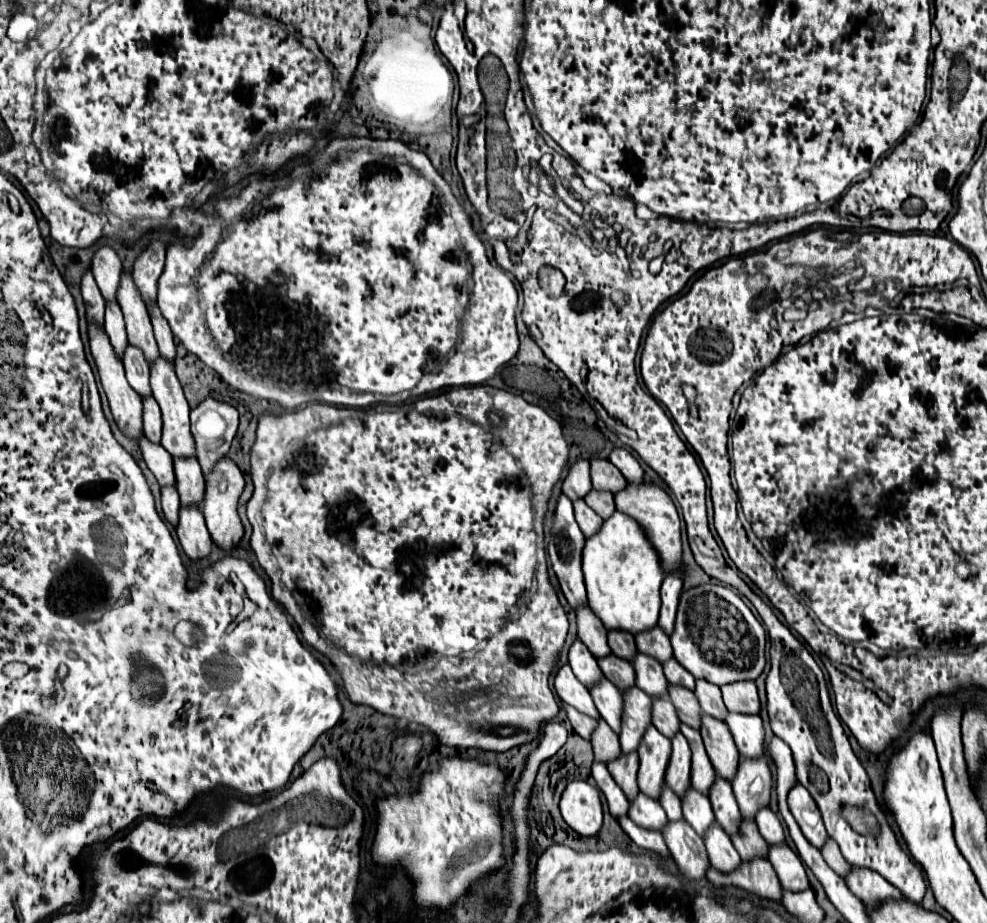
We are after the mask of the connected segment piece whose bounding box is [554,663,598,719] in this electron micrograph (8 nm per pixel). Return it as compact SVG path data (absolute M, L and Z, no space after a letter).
M564 663L558 669L558 673L554 675L554 689L556 689L558 697L564 703L570 703L572 707L578 707L580 711L584 711L586 715L598 719L598 711L596 711L596 707L592 703L592 697L590 697L588 689L572 673L570 663Z

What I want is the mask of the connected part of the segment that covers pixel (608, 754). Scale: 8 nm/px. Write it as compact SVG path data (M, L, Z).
M602 717L598 719L598 727L592 733L592 747L594 747L594 757L602 763L608 763L608 759L620 755L618 735L610 729L610 725Z

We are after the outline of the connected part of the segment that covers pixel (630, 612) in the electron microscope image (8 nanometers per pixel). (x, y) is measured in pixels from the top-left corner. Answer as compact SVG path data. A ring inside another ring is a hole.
M614 511L602 527L586 539L582 551L582 571L588 589L588 603L606 623L606 629L638 633L658 623L664 569L656 547L636 519L622 511Z

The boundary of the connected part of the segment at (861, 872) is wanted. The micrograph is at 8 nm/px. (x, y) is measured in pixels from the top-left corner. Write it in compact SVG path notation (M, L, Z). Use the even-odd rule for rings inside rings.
M852 867L846 875L846 885L856 897L868 903L868 907L874 907L884 899L902 899L896 887L892 887L882 875L866 867Z

